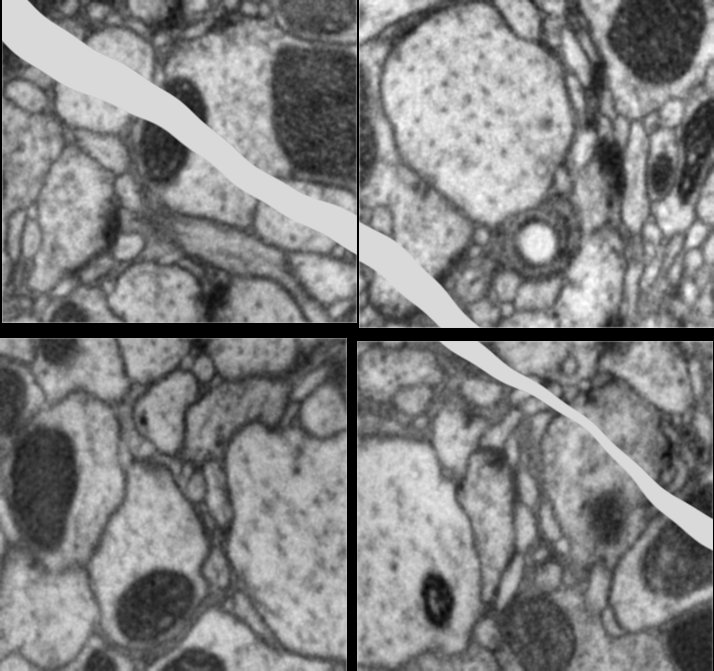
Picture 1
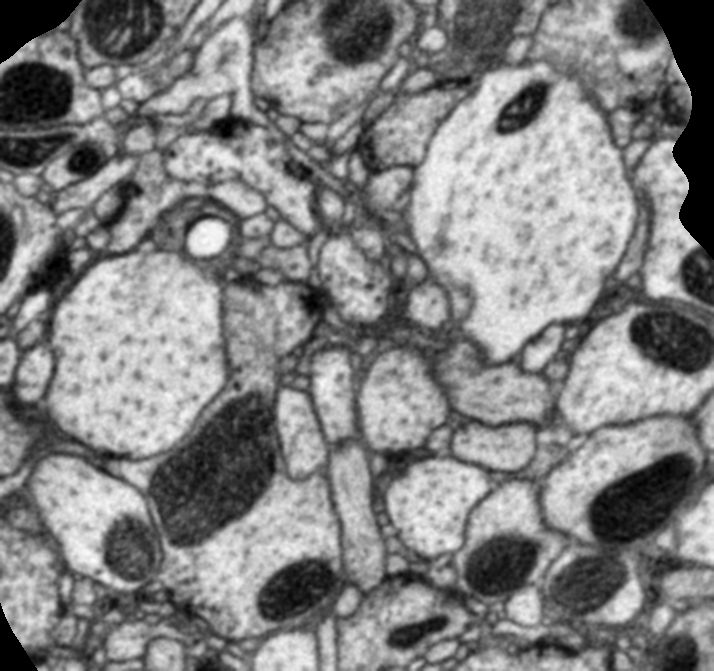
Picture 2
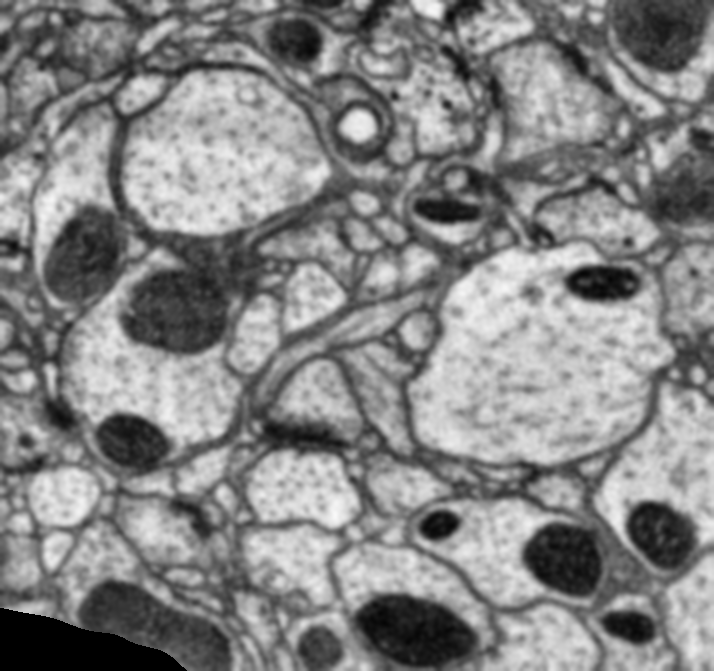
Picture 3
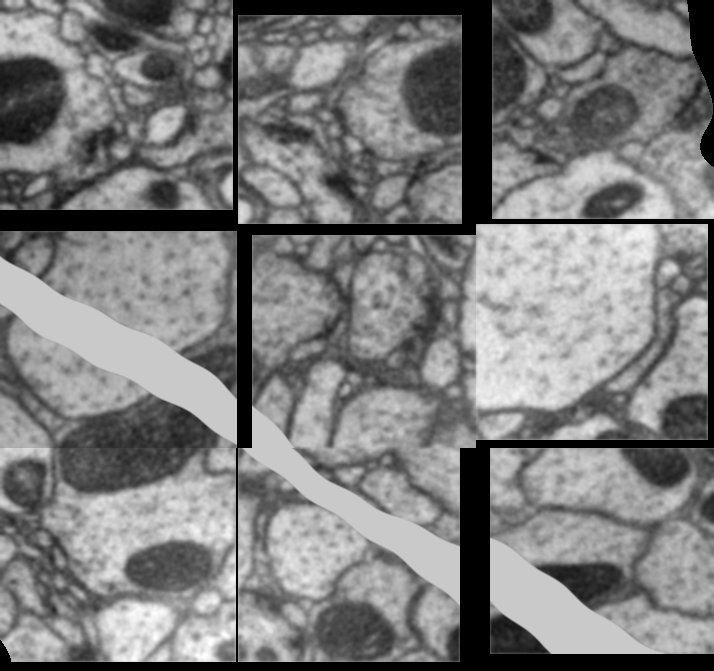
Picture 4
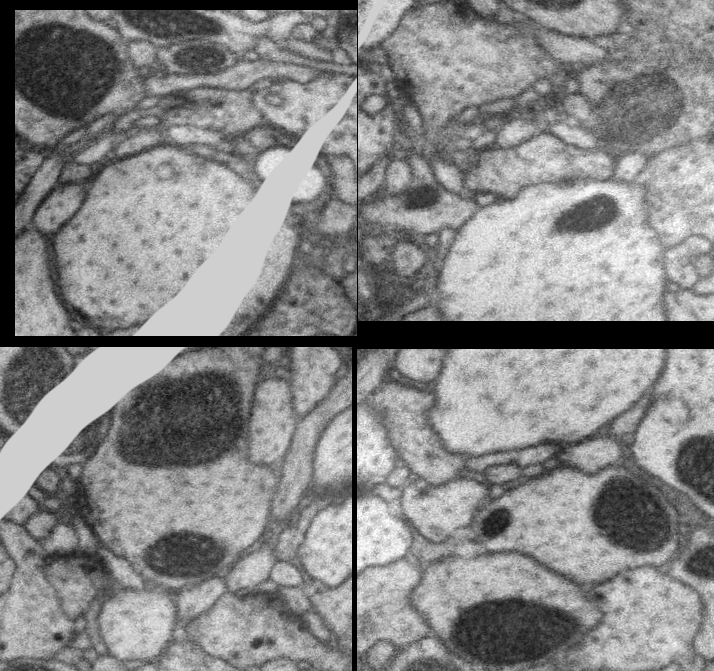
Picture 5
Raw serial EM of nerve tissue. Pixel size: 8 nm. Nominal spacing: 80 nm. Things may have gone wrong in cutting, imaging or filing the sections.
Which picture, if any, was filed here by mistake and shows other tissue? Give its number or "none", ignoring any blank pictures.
none

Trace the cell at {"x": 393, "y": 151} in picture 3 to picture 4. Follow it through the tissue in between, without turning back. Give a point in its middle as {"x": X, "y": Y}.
{"x": 275, "y": 187}

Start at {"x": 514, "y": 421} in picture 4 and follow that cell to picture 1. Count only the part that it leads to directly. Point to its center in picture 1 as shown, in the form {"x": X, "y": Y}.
{"x": 217, "y": 499}

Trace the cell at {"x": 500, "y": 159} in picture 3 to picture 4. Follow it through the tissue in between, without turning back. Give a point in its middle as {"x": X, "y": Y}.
{"x": 417, "y": 98}

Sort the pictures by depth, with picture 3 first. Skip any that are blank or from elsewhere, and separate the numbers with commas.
3, 5, 1, 2, 4

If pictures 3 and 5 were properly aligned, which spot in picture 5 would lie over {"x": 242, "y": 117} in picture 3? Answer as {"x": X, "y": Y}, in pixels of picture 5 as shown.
{"x": 163, "y": 196}

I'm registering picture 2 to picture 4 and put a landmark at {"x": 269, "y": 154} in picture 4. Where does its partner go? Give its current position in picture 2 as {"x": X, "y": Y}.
{"x": 218, "y": 160}

